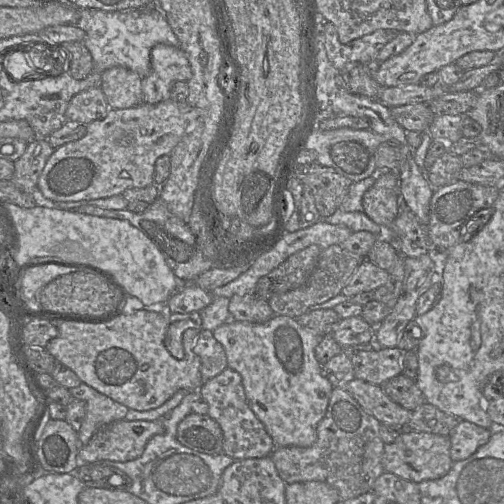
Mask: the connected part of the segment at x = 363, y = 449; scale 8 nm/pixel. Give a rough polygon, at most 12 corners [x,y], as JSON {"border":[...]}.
{"border":[[334,387],[315,443],[276,447],[286,484],[341,501],[385,472],[380,424]]}

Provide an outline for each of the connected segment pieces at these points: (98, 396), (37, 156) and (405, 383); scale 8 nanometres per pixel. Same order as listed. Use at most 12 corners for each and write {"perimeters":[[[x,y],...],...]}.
{"perimeters":[[[83,382],[69,390],[86,405],[80,446],[129,410]],[[47,138],[28,143],[10,180],[35,193],[54,151]],[[399,374],[381,386],[413,411],[426,402],[415,380]]]}

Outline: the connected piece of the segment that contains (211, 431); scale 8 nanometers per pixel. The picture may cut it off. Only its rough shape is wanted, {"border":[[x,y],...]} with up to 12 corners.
{"border":[[191,412],[177,427],[182,445],[224,453],[222,429],[208,414]]}

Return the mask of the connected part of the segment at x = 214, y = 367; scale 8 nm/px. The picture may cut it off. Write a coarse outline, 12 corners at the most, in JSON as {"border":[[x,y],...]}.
{"border":[[200,330],[193,351],[203,381],[228,367],[225,350],[210,330]]}

